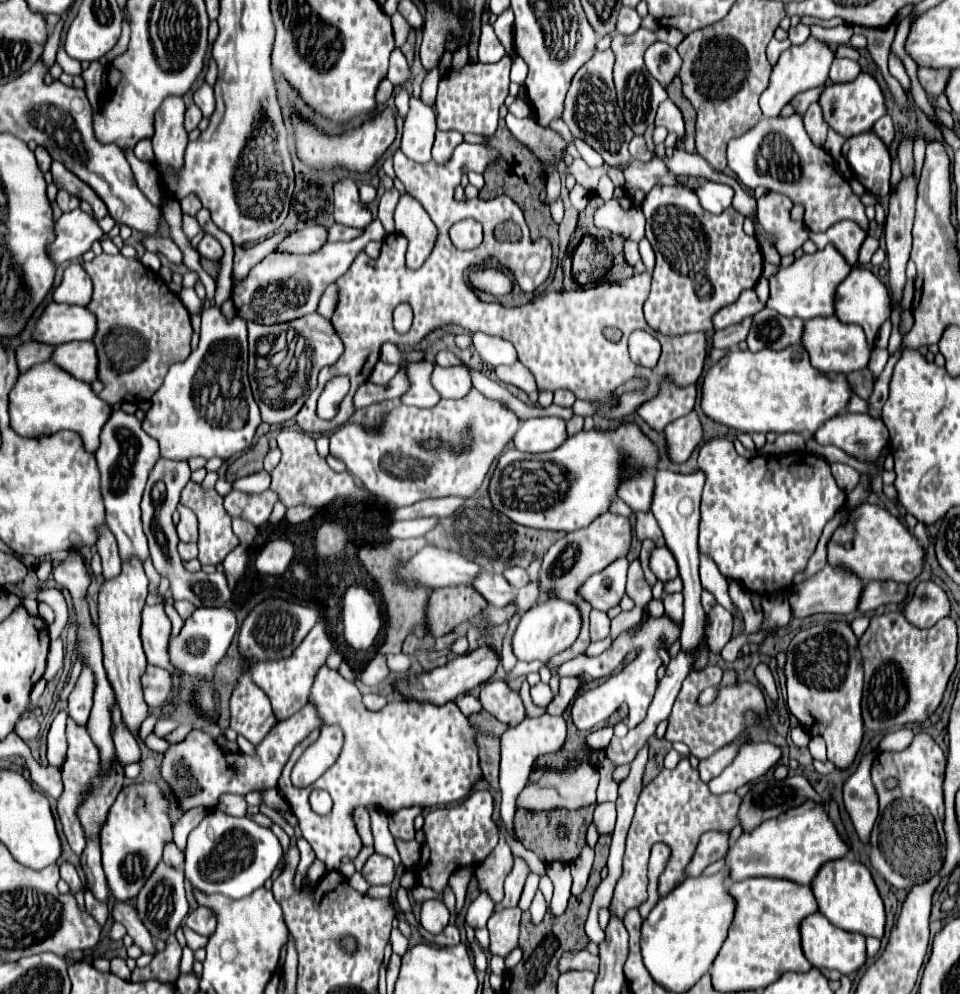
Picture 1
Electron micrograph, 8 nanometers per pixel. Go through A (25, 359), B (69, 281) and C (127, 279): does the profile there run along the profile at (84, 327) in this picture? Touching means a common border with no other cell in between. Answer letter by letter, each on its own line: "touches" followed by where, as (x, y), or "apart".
A: touches (43, 343)
B: touches (69, 303)
C: touches (95, 320)

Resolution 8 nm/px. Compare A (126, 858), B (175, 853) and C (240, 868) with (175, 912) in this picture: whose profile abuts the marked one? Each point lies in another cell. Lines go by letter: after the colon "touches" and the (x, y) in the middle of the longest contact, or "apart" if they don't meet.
A: touches (146, 880)
B: touches (171, 864)
C: touches (185, 876)

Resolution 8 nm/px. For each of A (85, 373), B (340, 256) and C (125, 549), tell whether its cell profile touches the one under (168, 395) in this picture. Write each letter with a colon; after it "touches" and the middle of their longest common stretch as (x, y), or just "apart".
A: apart
B: touches (241, 317)
C: touches (153, 437)

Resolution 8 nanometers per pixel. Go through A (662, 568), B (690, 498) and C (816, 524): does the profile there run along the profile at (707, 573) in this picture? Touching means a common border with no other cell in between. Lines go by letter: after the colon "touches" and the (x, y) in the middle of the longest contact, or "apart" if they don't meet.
A: apart
B: touches (698, 570)
C: touches (714, 562)

